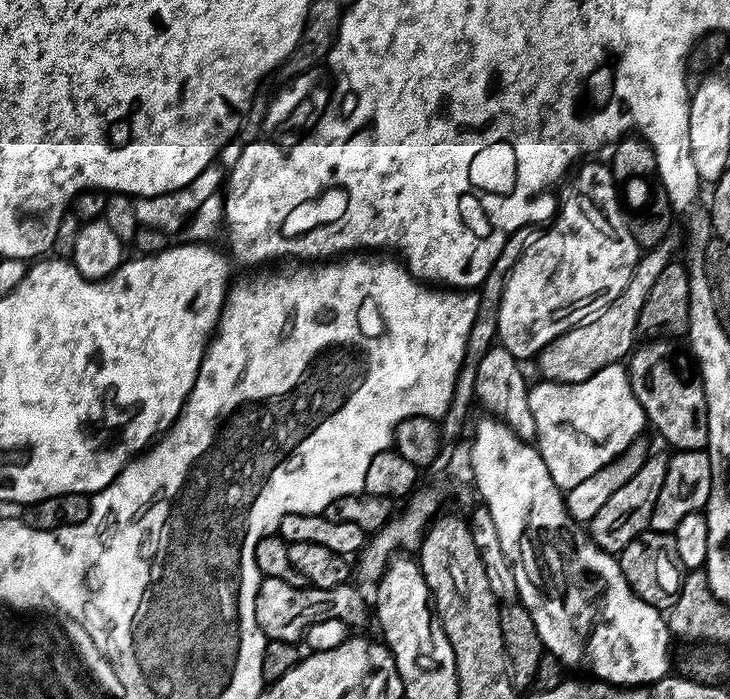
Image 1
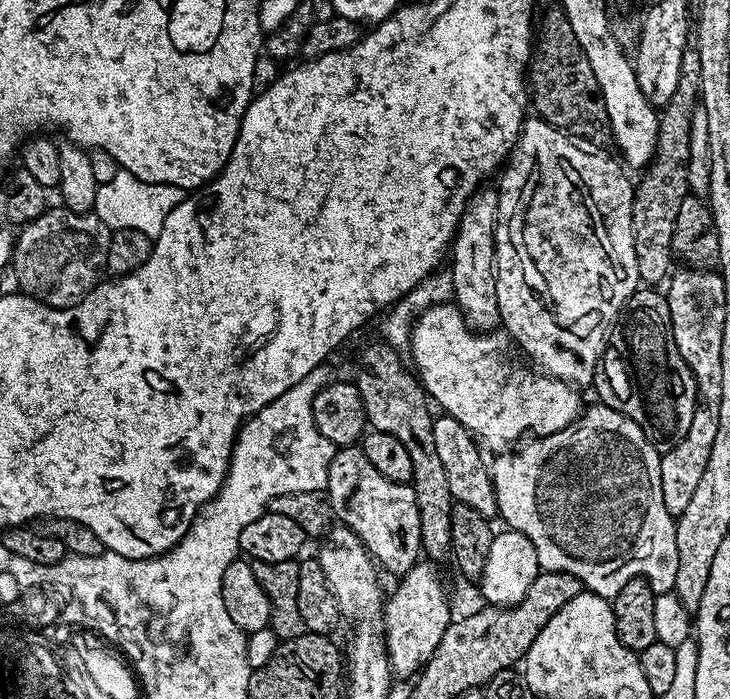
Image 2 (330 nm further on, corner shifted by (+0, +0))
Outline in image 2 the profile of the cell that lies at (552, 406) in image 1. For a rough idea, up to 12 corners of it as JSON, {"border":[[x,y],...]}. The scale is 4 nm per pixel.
{"border":[[599,402],[491,461],[541,569],[671,593],[661,453]]}

